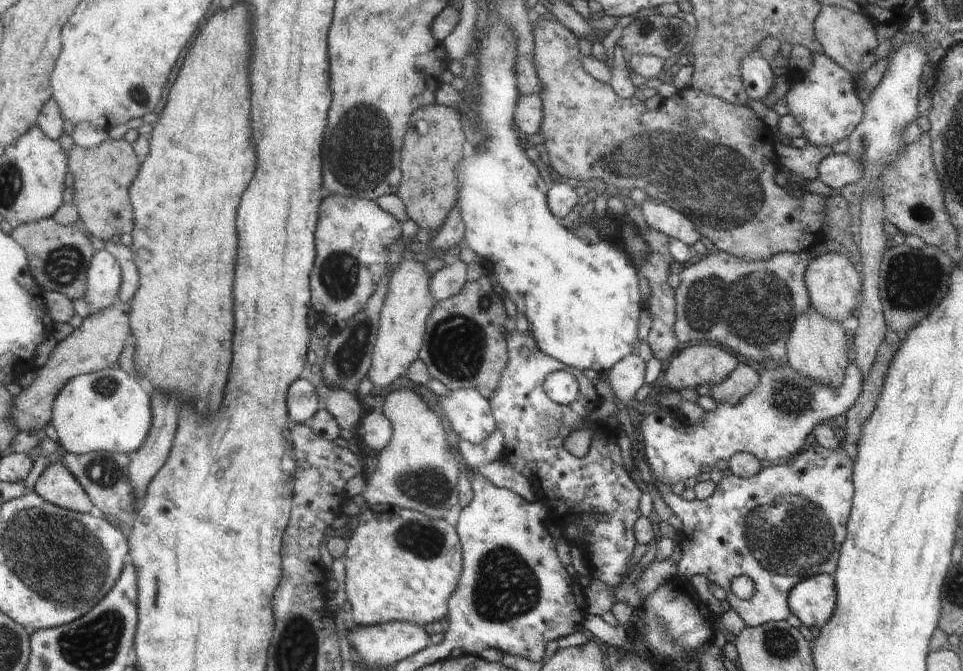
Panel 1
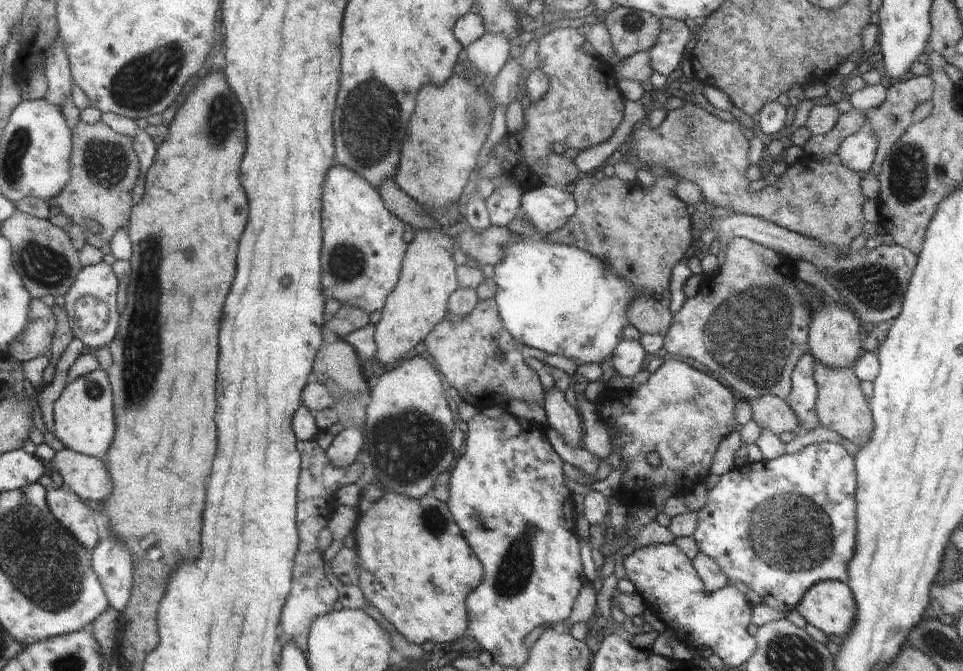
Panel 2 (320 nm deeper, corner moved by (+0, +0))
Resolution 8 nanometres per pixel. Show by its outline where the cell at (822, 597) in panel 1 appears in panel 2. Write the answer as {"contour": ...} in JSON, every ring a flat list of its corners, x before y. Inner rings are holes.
{"contour":[[827,580,807,590,797,611,824,634,844,638,854,624,856,604,847,583]]}

